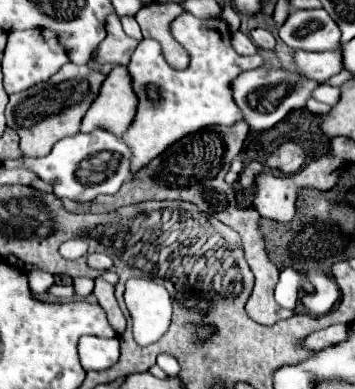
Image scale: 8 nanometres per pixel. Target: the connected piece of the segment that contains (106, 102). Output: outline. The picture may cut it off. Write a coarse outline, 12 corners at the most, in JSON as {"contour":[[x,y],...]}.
{"contour":[[114,66],[82,118],[80,132],[114,136],[130,126],[136,96]]}

